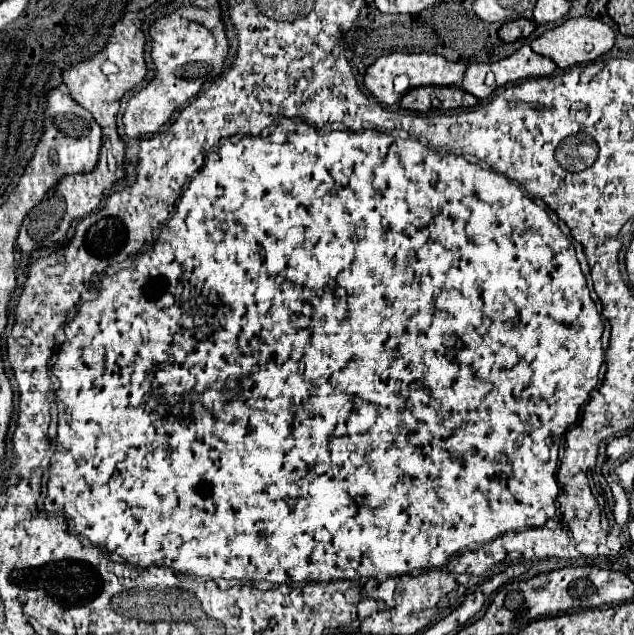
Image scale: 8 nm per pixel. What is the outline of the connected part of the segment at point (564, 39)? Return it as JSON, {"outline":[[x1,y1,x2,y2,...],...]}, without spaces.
{"outline":[[570,18,564,24,556,26,554,30,544,32,540,38,536,38,532,42,532,48,538,54,552,58,556,62,556,66,562,70,582,64,582,62,596,60,598,56,606,54,612,46,614,46,614,30,608,24,604,24,600,20,592,20,592,18]]}

